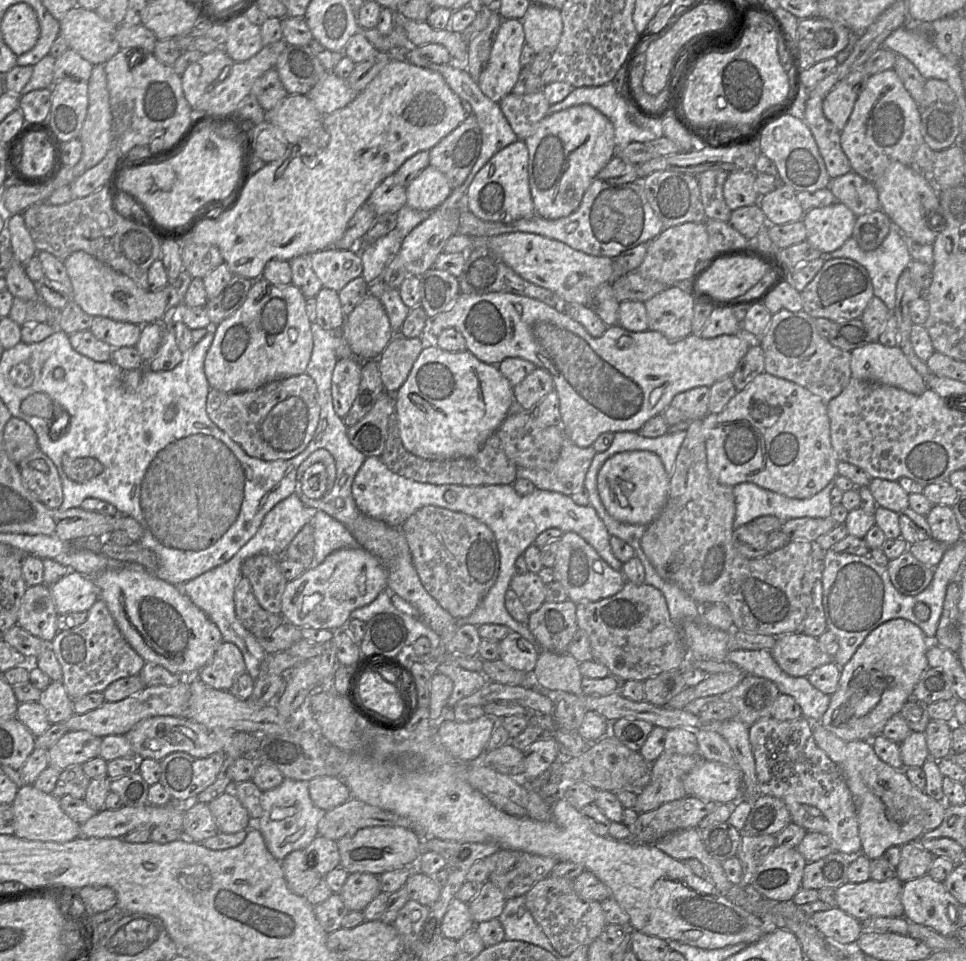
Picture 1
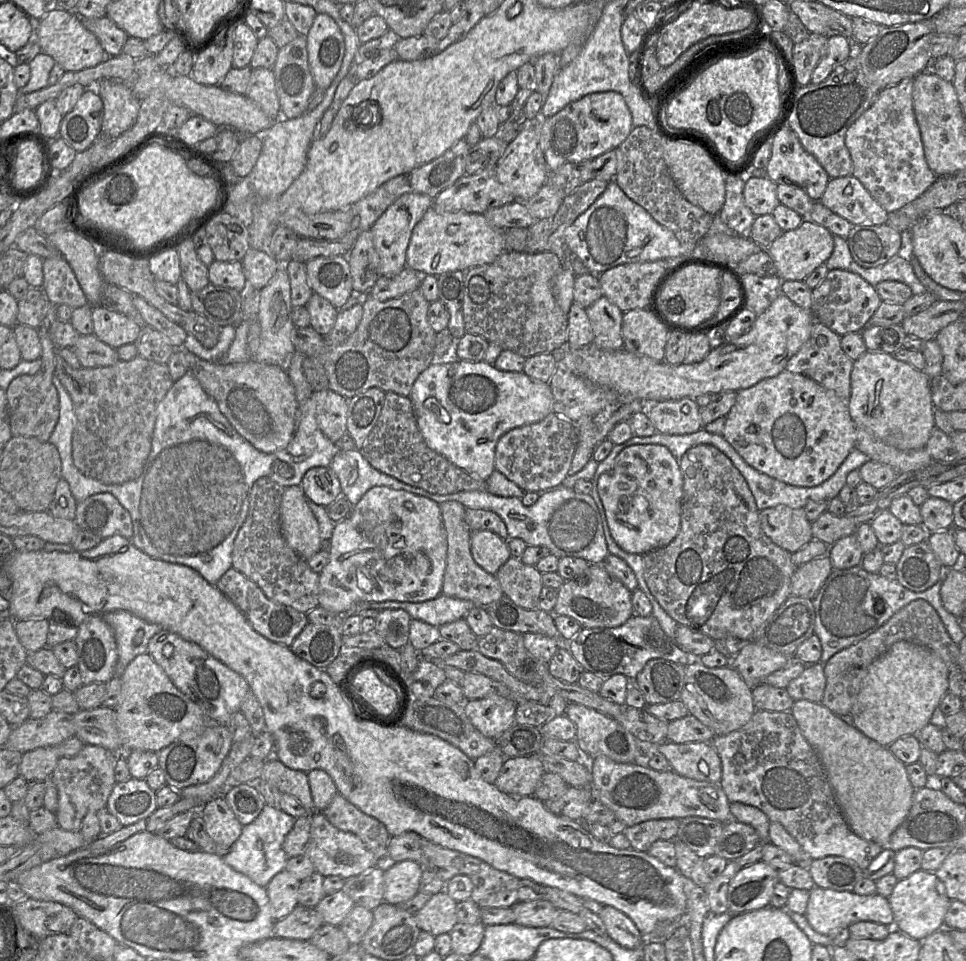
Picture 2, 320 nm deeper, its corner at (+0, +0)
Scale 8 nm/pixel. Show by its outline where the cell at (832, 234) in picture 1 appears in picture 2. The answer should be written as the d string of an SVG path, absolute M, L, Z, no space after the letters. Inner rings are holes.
M803 219L801 225L794 230L782 232L767 249L774 262L777 276L783 281L804 281L830 258L834 249L833 238L834 235L828 229L810 219Z

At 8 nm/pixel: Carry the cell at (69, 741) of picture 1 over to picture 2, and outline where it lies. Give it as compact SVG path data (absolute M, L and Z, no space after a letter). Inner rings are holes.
M40 747L22 754L19 776L28 782L45 781L54 772L60 757L56 747Z

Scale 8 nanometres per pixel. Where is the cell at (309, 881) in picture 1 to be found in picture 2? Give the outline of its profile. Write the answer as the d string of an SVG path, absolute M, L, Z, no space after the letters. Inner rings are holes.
M284 869L265 887L271 905L271 915L275 921L287 916L298 905L300 883L301 881Z

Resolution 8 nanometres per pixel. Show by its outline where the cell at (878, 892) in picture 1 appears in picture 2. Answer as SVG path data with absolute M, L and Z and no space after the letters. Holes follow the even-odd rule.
M815 886L809 891L805 916L813 929L824 935L845 934L848 926L858 921L870 921L894 927L894 916L889 901L878 893L859 895L854 891L835 891Z

